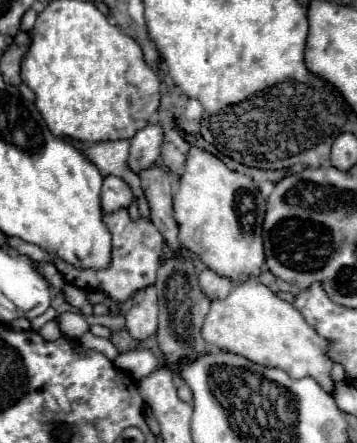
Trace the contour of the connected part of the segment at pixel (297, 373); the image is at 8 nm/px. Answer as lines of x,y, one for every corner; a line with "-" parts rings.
246,279
238,283
226,299
212,301
202,325
202,337
210,347
240,353
258,365
284,369
294,379
314,377
326,393
334,391
334,381
330,377
334,361
328,361
324,353
328,341
304,321
302,313
292,303
276,297
256,279

